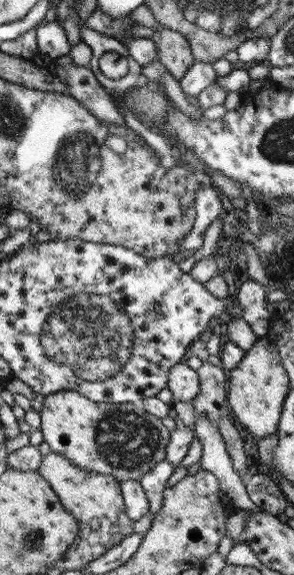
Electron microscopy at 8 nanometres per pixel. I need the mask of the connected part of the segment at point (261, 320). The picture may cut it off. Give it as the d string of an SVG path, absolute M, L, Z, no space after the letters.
M246 279L237 286L238 294L234 298L238 300L242 308L242 320L248 322L248 326L256 336L266 336L270 312L264 307L264 287L252 279Z

